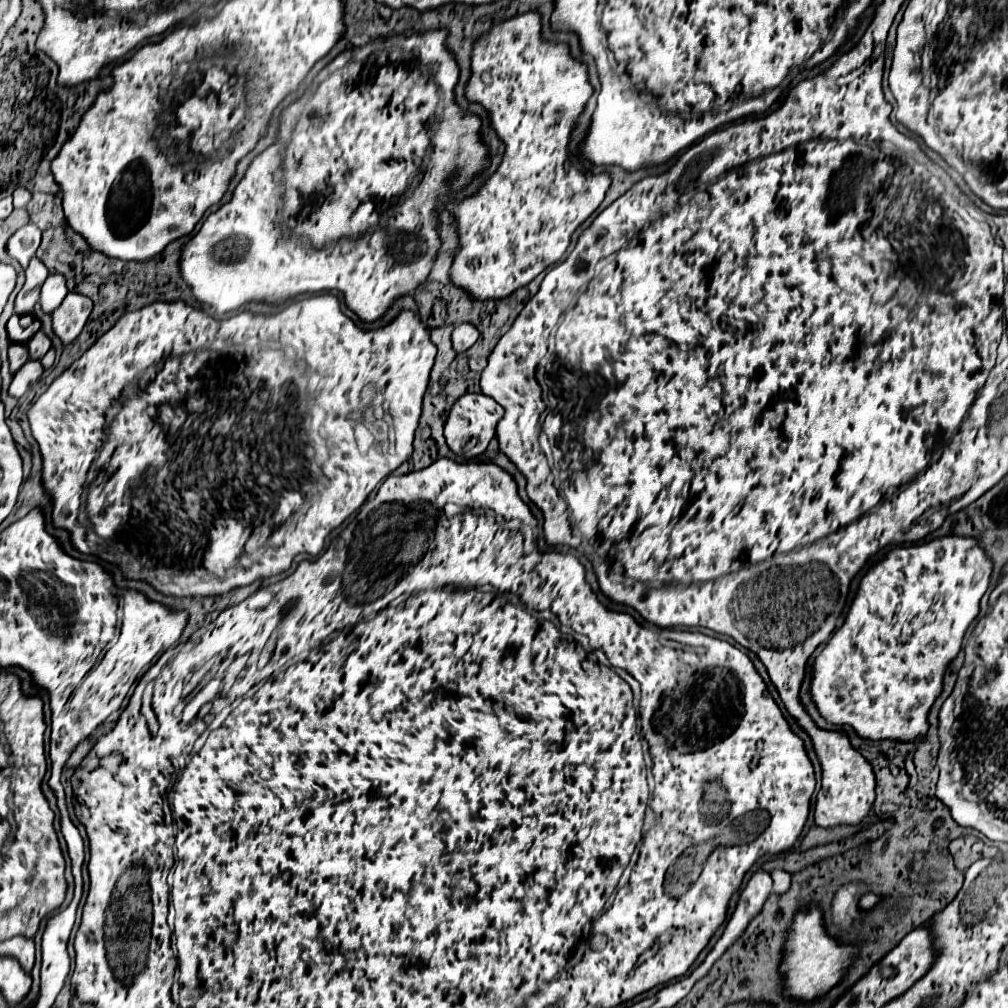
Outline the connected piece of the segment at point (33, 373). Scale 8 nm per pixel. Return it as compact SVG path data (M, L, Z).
M28 361L28 363L14 375L14 379L12 379L12 383L10 383L10 395L16 397L16 399L24 397L26 391L40 379L42 371L44 371L44 367L42 367L40 361Z

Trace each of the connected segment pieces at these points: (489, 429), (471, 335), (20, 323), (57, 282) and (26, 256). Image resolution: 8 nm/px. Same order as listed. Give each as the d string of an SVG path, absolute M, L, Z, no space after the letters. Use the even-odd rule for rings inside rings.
M466 393L462 395L450 409L448 419L446 419L446 427L444 427L444 437L448 447L456 453L462 455L466 459L472 459L480 453L486 451L488 443L492 441L494 433L496 433L496 425L504 415L504 407L500 403L496 403L492 397L484 395L484 393Z
M460 323L456 325L456 353L464 353L470 349L478 339L478 329L472 323Z
M12 315L6 329L12 343L26 343L40 329L40 321L34 315Z
M48 275L46 283L42 285L42 293L40 293L42 309L46 313L52 313L64 301L66 295L68 295L66 279L62 275Z
M28 223L28 225L20 227L8 241L8 255L14 257L22 265L22 269L26 269L30 259L36 255L40 237L42 237L42 233L36 225Z

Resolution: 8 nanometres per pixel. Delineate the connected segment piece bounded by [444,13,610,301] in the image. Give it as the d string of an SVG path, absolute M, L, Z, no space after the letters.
M526 13L526 15L518 15L518 17L512 17L508 21L502 21L500 25L496 25L490 33L484 35L484 39L474 45L474 55L472 55L472 79L466 87L466 97L470 101L476 101L476 103L482 103L488 111L490 111L490 117L492 117L492 127L496 129L496 133L500 135L500 139L506 143L506 155L504 155L504 161L502 165L498 167L498 171L486 179L486 183L482 185L482 189L474 195L474 197L468 197L456 205L452 203L446 203L444 207L448 211L452 211L458 219L458 225L460 225L460 243L462 243L462 249L456 253L454 257L454 265L452 265L452 281L454 285L460 285L462 289L466 289L474 299L504 299L508 297L510 293L514 293L518 287L524 287L528 285L538 273L542 273L548 265L554 265L562 255L564 251L568 249L570 245L570 237L572 233L578 229L578 225L582 221L586 221L596 209L598 205L602 203L608 187L610 187L610 177L608 173L584 173L576 167L572 167L568 173L564 171L564 161L568 157L568 139L570 139L570 131L576 123L576 119L580 117L580 113L584 111L584 105L588 101L588 97L592 95L592 85L588 83L588 75L586 75L586 65L582 65L580 61L572 59L570 53L568 53L568 47L566 45L554 45L554 43L548 43L542 39L540 35L540 19L538 15L534 13Z

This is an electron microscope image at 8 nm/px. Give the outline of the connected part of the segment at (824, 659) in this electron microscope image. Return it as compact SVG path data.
M940 537L930 543L892 549L860 581L844 625L816 657L812 697L820 713L836 725L850 725L860 737L914 741L928 731L928 709L942 691L946 665L958 655L964 631L980 609L992 563L974 539Z

